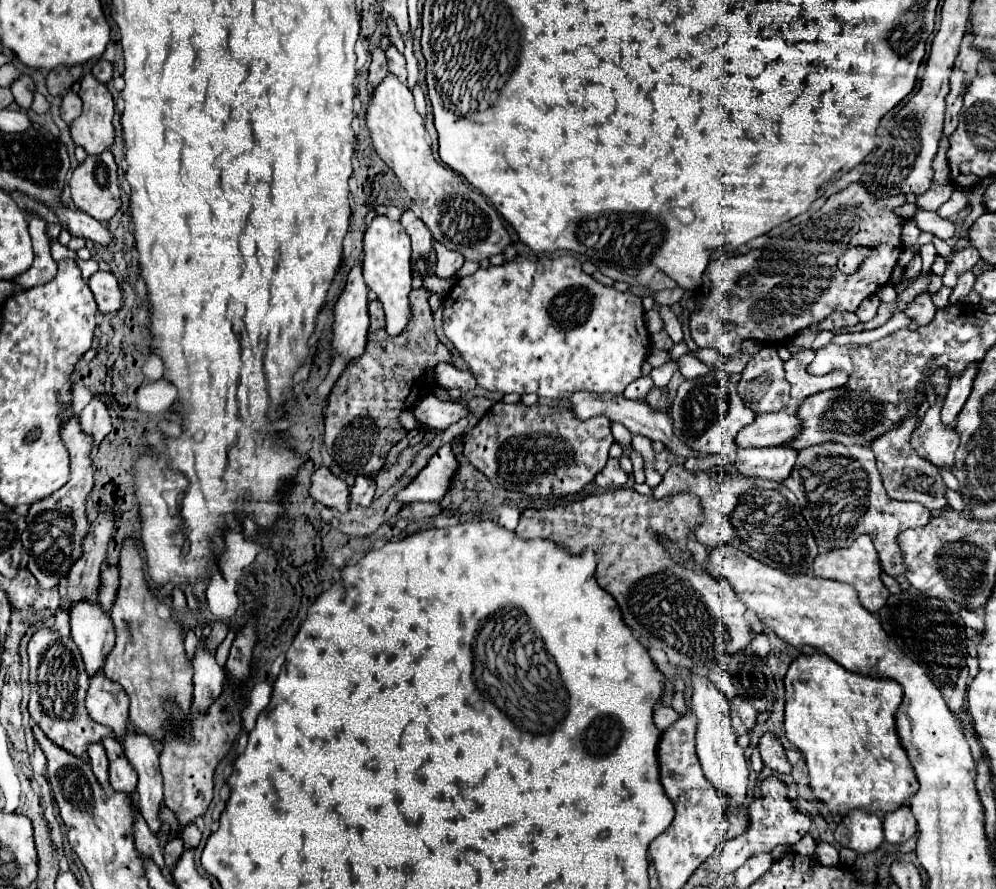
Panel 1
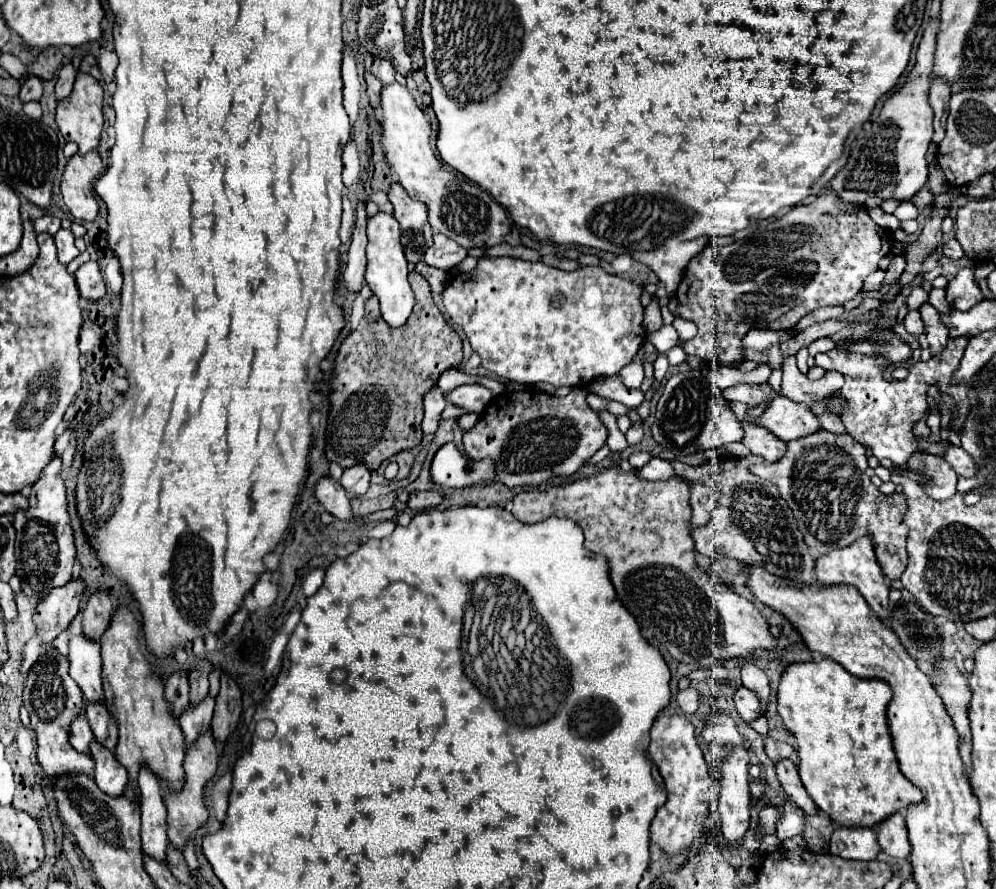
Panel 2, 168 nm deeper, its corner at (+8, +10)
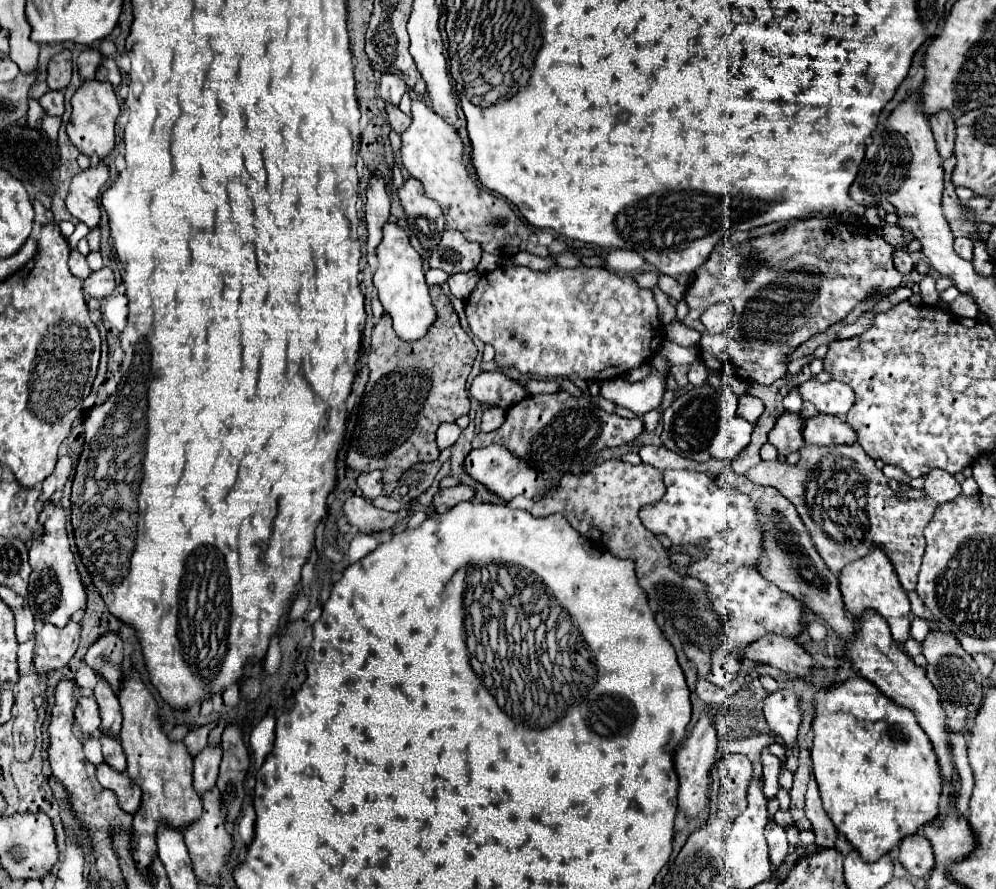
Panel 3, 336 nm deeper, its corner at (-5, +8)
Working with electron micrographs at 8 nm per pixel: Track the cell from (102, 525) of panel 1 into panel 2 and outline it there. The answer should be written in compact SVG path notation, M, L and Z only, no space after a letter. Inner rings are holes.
M80 577L70 579L62 587L50 589L50 593L38 603L34 623L42 631L42 641L50 643L60 635L70 621L78 615L84 599L84 581Z

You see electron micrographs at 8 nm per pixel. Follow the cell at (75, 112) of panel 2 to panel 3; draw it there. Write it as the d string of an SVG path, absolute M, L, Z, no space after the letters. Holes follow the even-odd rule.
M97 79L87 81L75 91L71 105L73 105L73 113L67 125L67 135L71 143L87 157L97 157L97 159L107 157L115 147L113 127L115 127L115 119L119 117L119 101L115 97L113 87L109 83L99 83Z

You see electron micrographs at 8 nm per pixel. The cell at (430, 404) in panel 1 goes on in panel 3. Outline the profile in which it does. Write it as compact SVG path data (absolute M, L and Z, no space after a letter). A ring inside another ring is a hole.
M483 371L479 373L471 383L471 395L479 403L497 405L501 409L509 409L511 405L523 401L529 393L525 391L525 385L519 381L513 381L501 371Z

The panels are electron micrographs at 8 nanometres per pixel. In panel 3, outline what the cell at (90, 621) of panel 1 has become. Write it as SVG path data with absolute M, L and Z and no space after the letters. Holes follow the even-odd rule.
M99 677L99 683L95 687L95 699L99 703L99 715L101 715L101 727L99 731L109 737L119 737L121 729L121 705L115 693L111 691L109 683Z

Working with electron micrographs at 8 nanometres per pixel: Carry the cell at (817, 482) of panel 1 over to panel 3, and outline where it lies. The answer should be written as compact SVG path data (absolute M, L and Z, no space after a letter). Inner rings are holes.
M807 445L801 449L801 459L789 465L785 459L761 461L753 467L747 479L775 487L787 497L803 519L817 553L823 557L831 573L839 575L843 567L865 557L873 549L883 549L895 567L901 587L915 591L917 573L925 553L923 529L931 521L937 505L955 499L962 492L960 483L947 471L936 468L926 475L923 499L903 499L891 487L875 461L863 453L863 447L853 445Z

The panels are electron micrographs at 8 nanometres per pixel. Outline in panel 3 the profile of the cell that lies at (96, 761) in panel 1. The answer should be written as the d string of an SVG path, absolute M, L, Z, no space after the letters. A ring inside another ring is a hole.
M81 697L75 707L75 721L85 735L95 735L99 731L99 709L95 697Z

